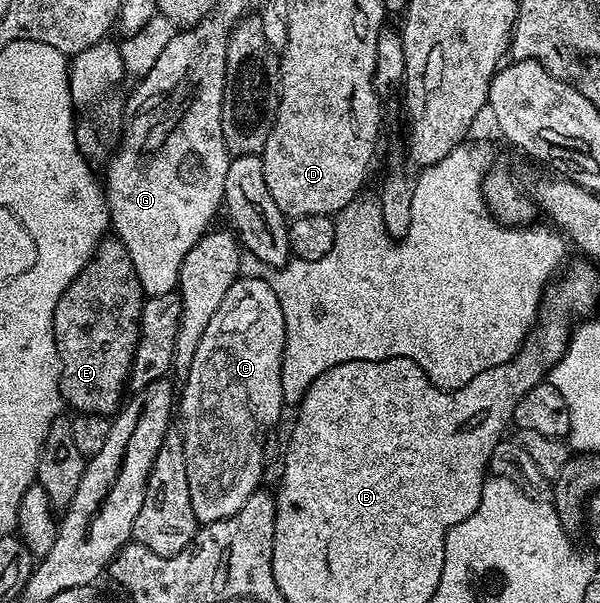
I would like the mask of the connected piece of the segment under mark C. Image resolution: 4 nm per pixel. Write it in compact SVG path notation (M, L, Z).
M239 276L238 280L228 287L228 295L224 295L224 303L220 303L216 315L212 315L212 323L204 327L204 335L192 355L192 367L184 374L186 386L180 389L180 409L182 405L182 446L184 447L184 459L186 460L186 474L188 475L188 491L192 495L192 511L196 519L202 525L211 525L220 519L228 519L248 503L248 499L259 488L258 481L264 474L262 463L262 438L267 436L268 431L278 421L278 416L284 410L282 400L282 388L280 387L280 371L282 370L282 356L284 355L284 339L286 338L286 328L284 327L284 311L280 311L280 299L276 299L276 291L272 291L269 280L261 276L243 277Z

